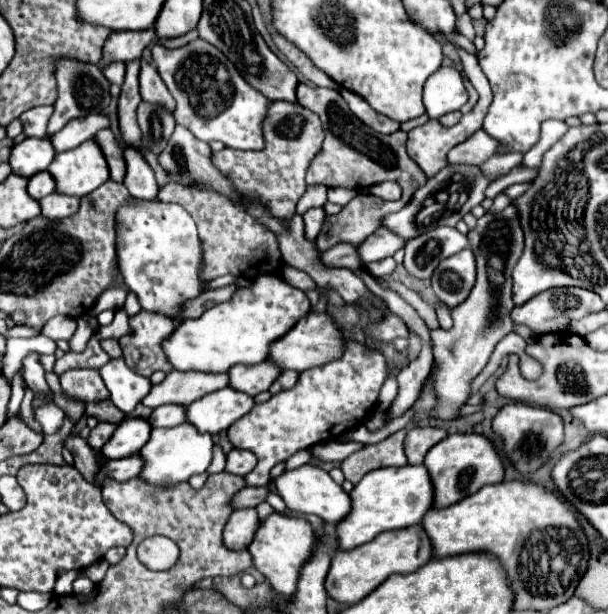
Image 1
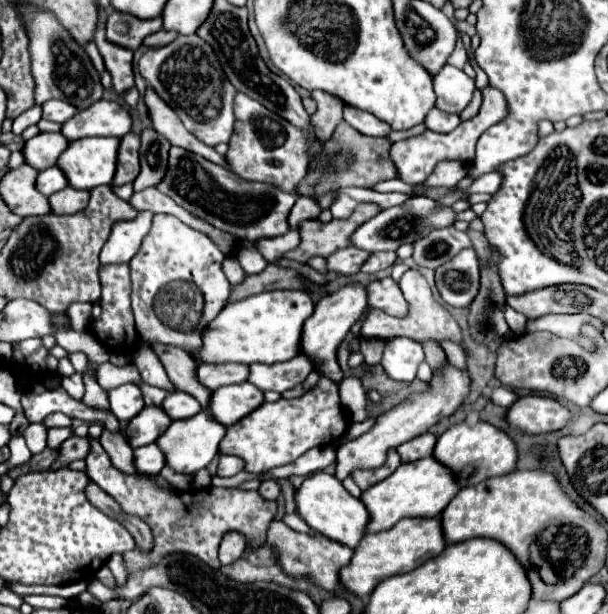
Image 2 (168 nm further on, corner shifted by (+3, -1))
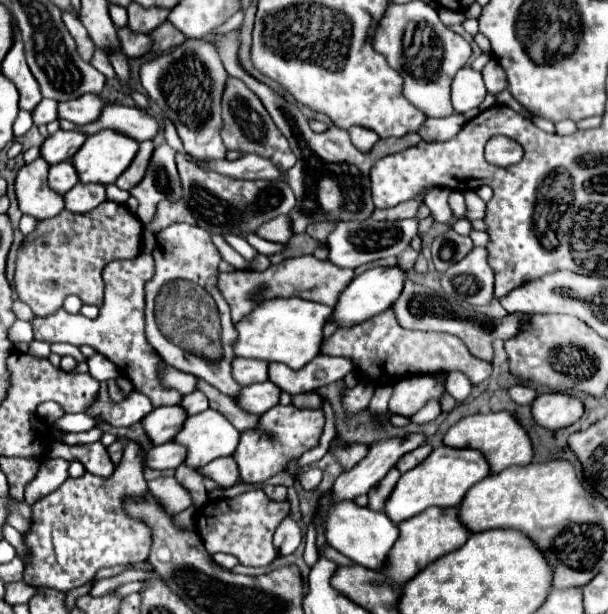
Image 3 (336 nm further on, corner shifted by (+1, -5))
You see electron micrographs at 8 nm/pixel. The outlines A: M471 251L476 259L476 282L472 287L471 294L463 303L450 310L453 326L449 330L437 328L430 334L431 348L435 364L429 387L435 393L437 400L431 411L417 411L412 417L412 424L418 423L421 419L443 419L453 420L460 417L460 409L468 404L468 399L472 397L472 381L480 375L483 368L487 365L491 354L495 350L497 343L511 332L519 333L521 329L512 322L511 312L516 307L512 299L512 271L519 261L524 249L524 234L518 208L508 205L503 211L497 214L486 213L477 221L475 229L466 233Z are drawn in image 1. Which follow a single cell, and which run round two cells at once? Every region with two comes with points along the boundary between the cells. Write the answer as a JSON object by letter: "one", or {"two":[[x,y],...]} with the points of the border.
{"A":"one"}

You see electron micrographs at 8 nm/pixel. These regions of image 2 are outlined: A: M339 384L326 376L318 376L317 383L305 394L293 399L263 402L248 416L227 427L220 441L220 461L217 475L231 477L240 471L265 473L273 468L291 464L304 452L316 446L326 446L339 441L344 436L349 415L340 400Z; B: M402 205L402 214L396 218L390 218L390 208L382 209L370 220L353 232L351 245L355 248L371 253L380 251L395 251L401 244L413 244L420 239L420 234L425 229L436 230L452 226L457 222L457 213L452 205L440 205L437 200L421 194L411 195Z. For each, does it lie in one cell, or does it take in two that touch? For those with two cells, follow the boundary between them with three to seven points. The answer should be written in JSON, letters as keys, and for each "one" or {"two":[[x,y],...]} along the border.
{"A":{"two":[[221,455],[223,453],[238,455],[243,459],[245,470]]},"B":"one"}

